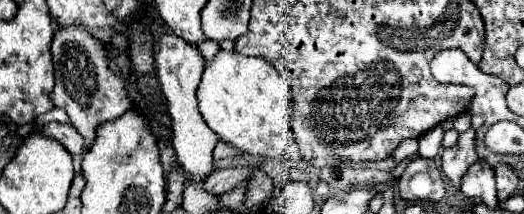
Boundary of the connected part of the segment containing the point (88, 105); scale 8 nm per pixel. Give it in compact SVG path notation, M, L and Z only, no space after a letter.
M66 27L56 31L52 41L54 55L54 71L56 71L56 87L50 95L52 103L64 109L70 117L70 123L84 137L86 147L90 147L96 139L96 127L118 119L128 111L126 95L122 95L122 75L130 71L130 59L124 55L126 39L124 35L114 37L114 45L120 49L110 49L98 39L90 39L82 27Z

